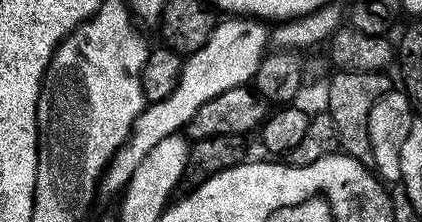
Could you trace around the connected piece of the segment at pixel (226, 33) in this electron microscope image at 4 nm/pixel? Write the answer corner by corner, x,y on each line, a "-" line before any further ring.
225,17
222,23
220,20
207,39
207,45
184,60
174,91
165,100
148,104
133,122
125,144
113,154
113,160
101,175
100,194
120,196
135,169
139,169
139,161
143,161
143,157
147,157
147,153
151,153
151,149
163,141
163,137
176,135
186,128
199,105
211,101
211,97
219,97
219,93
227,93
227,89
246,86
270,50
270,32
262,20
252,17

